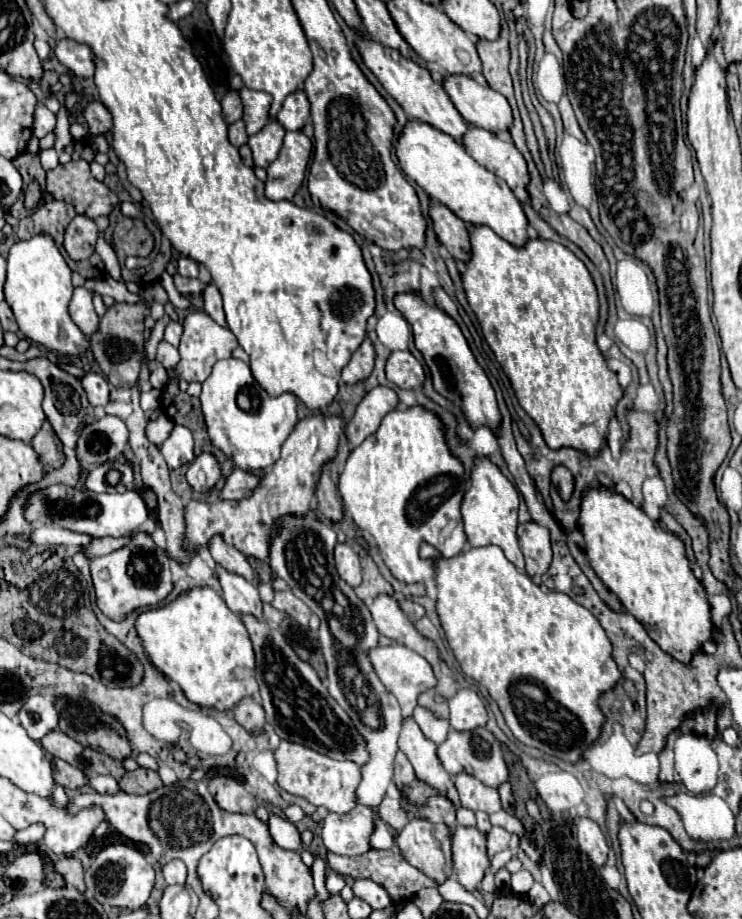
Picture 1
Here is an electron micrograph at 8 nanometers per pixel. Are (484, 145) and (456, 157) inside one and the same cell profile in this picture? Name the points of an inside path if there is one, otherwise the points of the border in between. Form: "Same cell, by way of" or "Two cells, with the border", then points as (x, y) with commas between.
Two cells, with the border (463, 144), (472, 159), (475, 159), (490, 173), (503, 179), (508, 184), (508, 187), (513, 190)

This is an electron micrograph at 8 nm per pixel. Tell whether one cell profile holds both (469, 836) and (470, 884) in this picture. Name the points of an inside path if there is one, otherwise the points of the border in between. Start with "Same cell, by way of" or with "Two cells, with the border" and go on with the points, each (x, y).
Same cell, by way of (468, 860)

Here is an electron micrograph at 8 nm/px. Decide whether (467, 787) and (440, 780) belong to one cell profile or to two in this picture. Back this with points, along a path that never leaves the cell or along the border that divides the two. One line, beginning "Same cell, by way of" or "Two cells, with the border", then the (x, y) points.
Two cells, with the border (454, 776), (455, 786), (458, 790), (460, 801), (463, 803), (464, 807), (467, 807), (468, 809), (471, 809), (475, 812)

